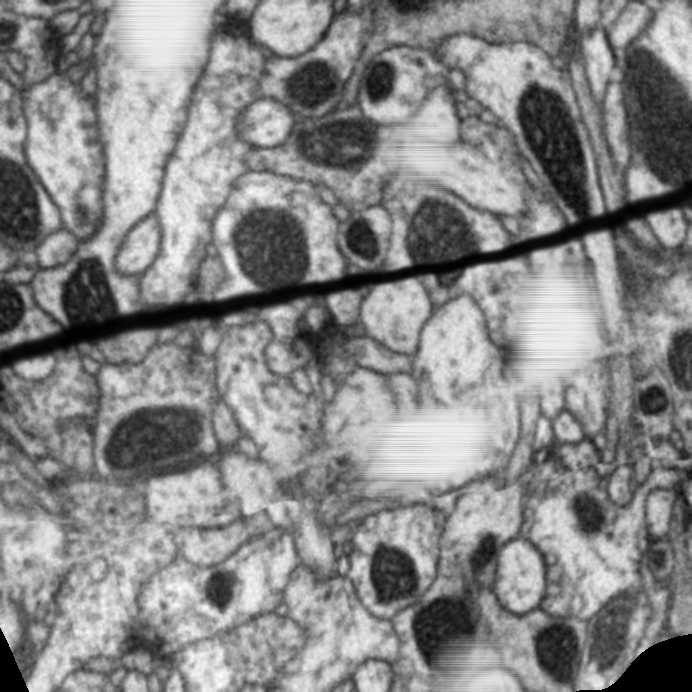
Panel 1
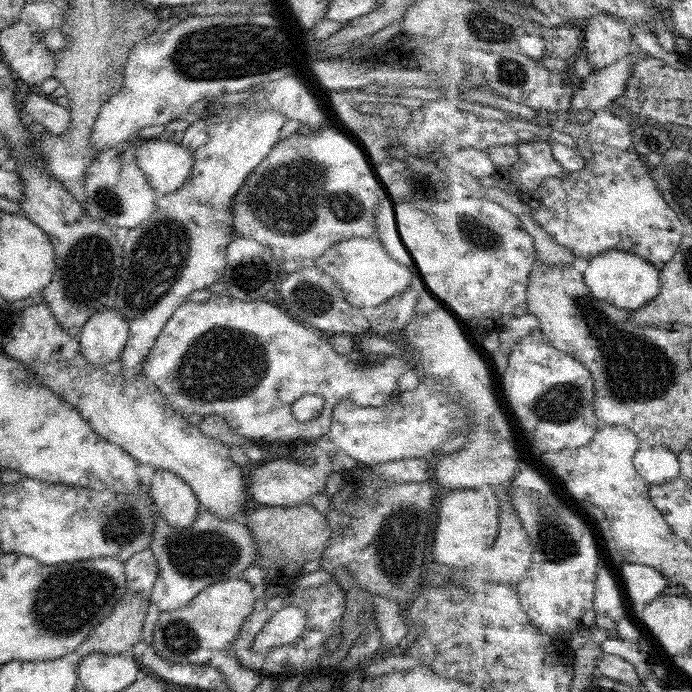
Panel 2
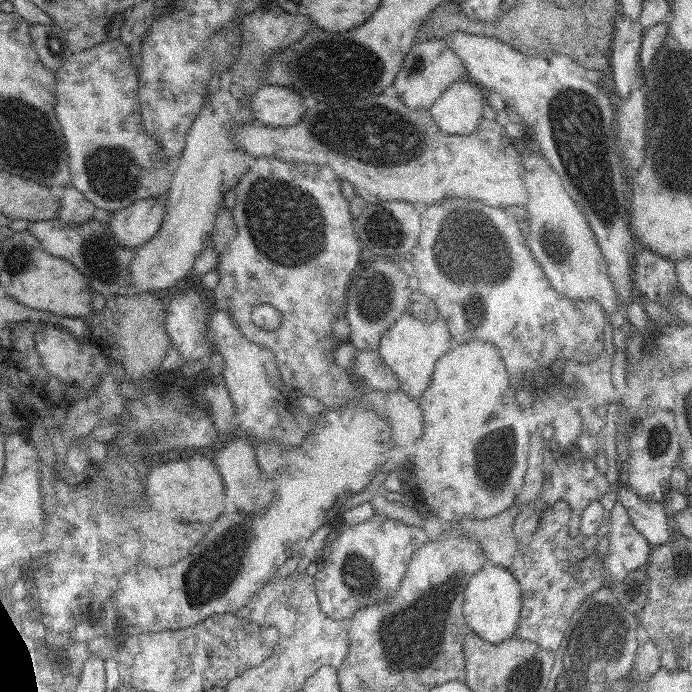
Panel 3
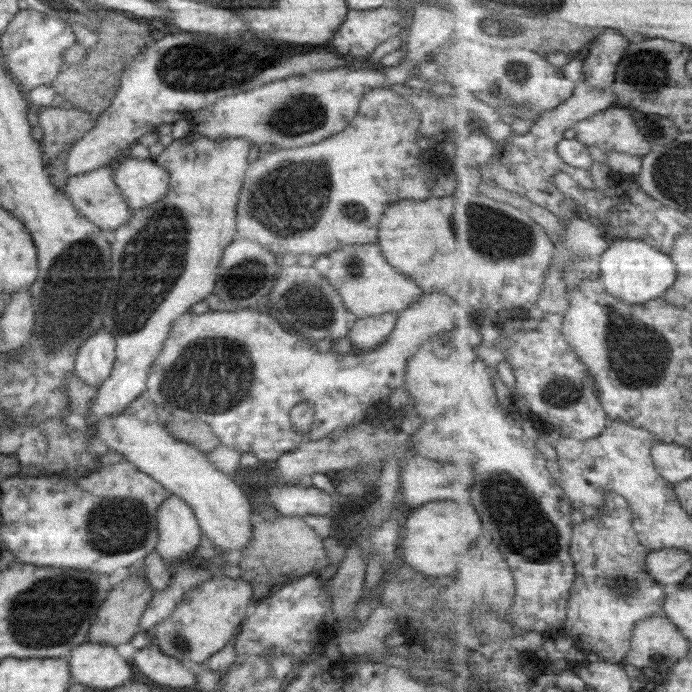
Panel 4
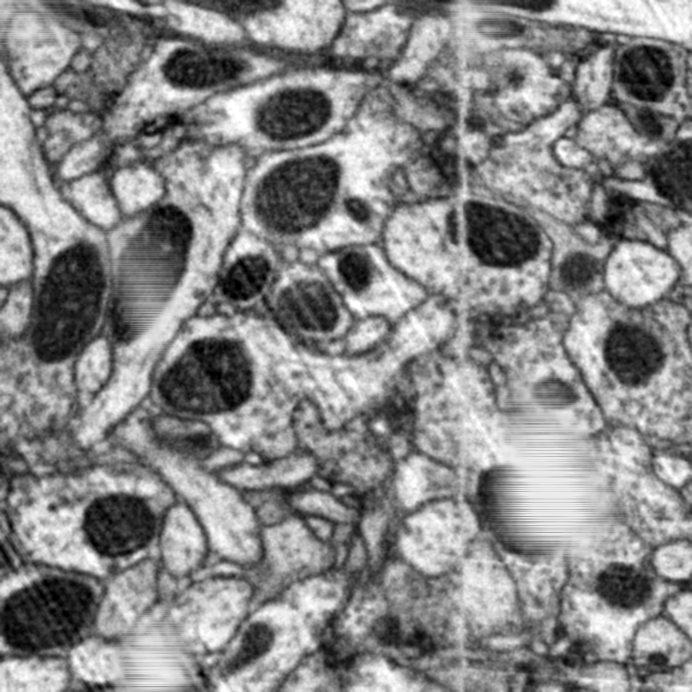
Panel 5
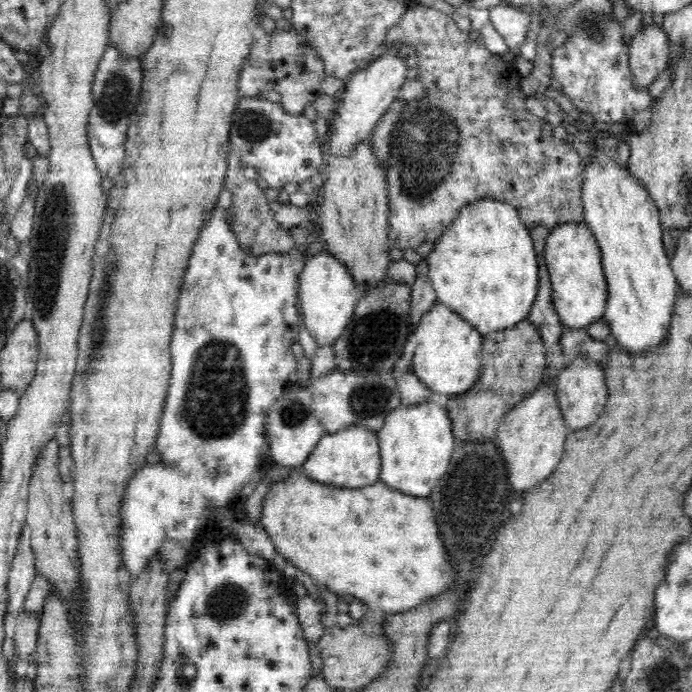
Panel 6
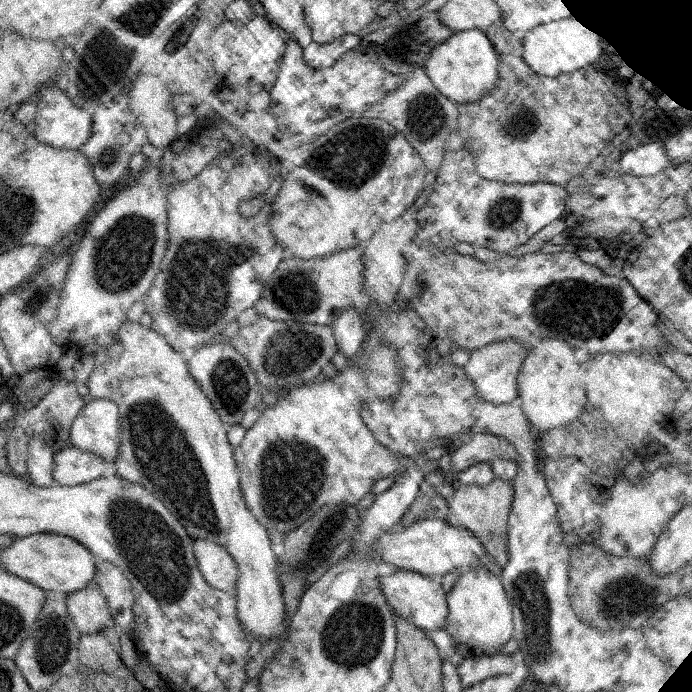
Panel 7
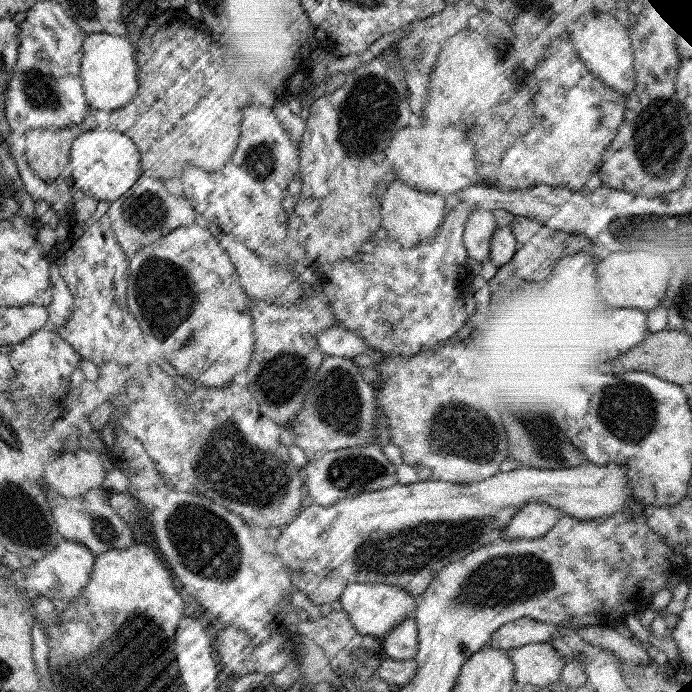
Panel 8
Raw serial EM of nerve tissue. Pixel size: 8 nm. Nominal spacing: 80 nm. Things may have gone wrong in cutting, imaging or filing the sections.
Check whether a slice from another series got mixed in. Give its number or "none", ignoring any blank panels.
6

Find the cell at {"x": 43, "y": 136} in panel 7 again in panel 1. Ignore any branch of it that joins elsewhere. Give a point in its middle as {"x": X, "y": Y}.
{"x": 667, "y": 221}

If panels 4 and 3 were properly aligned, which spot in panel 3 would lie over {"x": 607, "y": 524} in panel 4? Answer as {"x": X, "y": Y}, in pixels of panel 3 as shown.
{"x": 241, "y": 644}

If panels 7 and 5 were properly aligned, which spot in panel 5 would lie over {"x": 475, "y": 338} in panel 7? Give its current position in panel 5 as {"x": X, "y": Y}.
{"x": 429, "y": 445}

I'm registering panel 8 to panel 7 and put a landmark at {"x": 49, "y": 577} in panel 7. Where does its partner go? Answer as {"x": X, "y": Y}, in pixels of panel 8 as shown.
{"x": 497, "y": 691}

